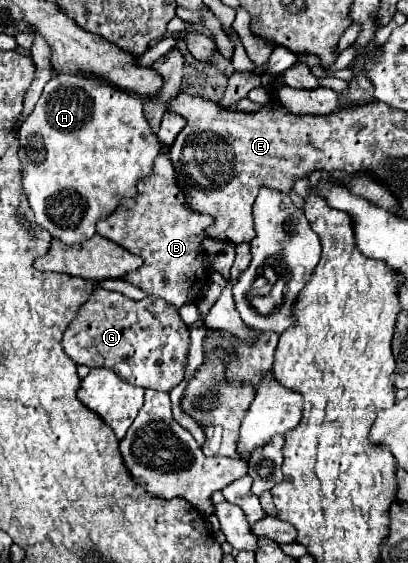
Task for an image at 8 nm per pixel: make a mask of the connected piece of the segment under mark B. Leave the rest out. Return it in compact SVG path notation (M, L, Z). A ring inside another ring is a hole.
M160 152L152 174L138 182L138 194L132 200L122 200L114 216L96 224L96 232L144 260L138 270L124 276L126 282L150 296L164 298L178 310L184 304L196 304L210 282L208 270L204 268L208 254L202 248L202 240L206 238L206 228L212 224L212 216L198 214L186 204L186 192L176 180L168 152Z

